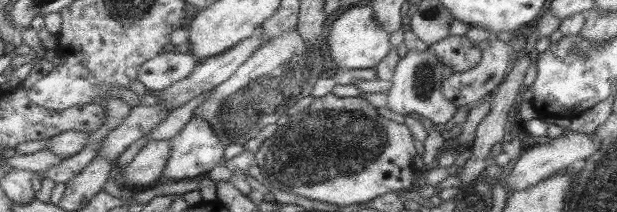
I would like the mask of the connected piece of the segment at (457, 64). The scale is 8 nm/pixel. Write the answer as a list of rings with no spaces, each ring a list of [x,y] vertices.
[[[449,35],[445,39],[428,46],[454,72],[473,69],[482,60],[478,43],[471,42],[465,35]]]

